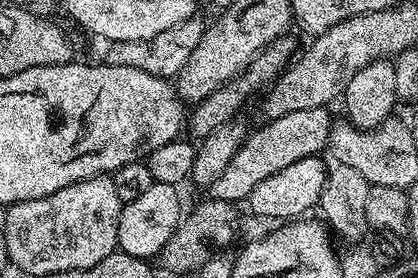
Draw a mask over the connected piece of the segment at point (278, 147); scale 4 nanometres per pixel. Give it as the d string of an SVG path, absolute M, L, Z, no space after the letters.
M328 108L294 110L294 114L282 114L282 118L274 118L261 123L261 128L256 128L253 132L251 129L240 143L240 148L234 154L234 158L230 158L230 162L226 162L226 170L222 170L222 174L218 174L218 178L213 182L210 189L211 195L215 199L229 202L247 201L250 190L254 190L254 186L260 185L266 178L278 174L278 170L286 170L286 166L291 166L293 162L299 162L302 158L320 156L328 148L330 130L334 123L333 117L328 117L328 114L330 114Z

